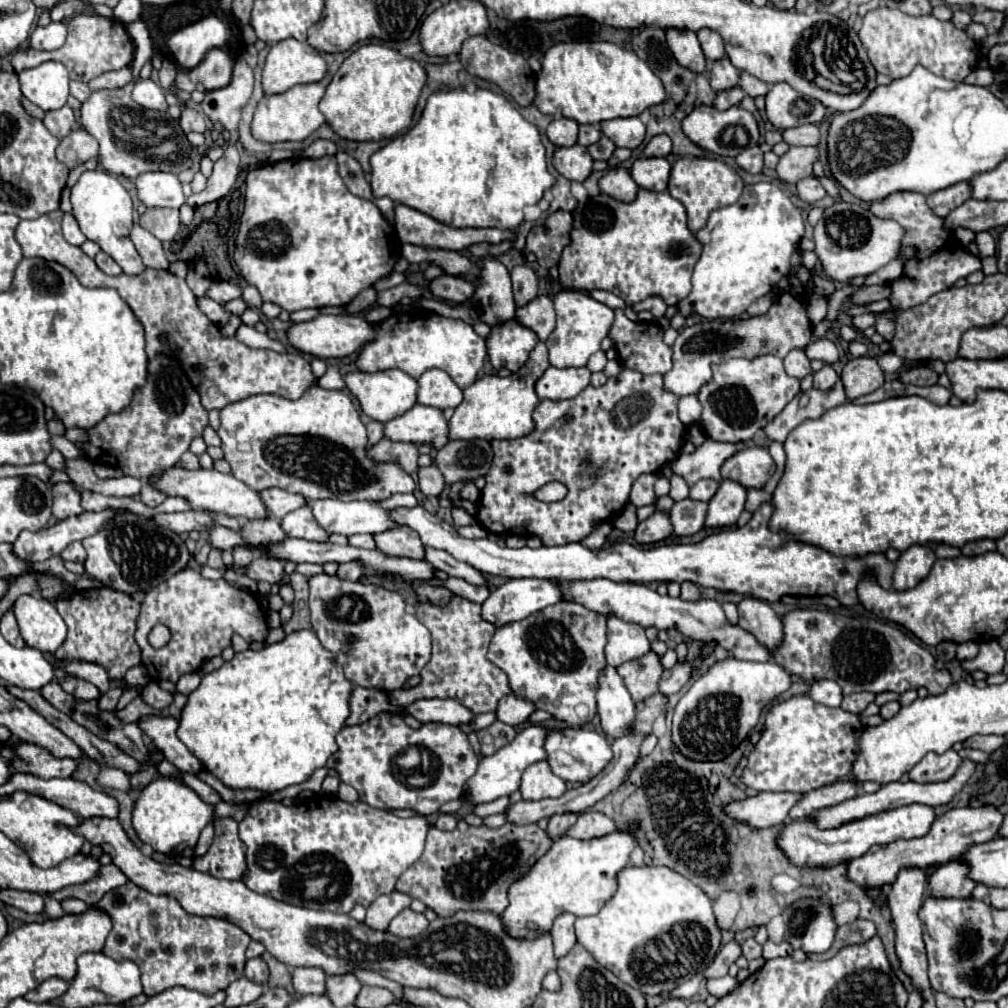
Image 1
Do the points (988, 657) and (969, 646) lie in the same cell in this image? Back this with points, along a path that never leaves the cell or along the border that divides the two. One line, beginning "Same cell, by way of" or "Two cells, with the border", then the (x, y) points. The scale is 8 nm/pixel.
Two cells, with the border (961, 662), (965, 660), (975, 659), (979, 653), (979, 644)

